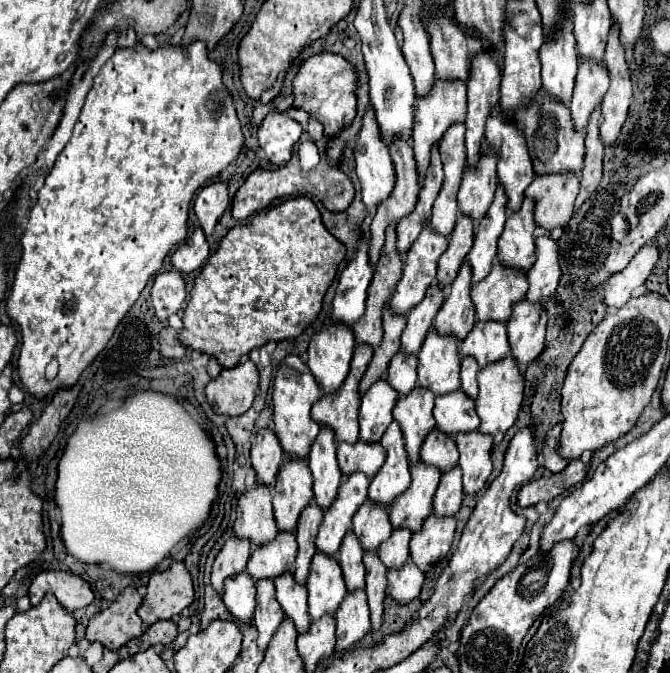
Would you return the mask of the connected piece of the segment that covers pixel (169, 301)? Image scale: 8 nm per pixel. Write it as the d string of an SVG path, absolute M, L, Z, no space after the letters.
M172 270L172 272L158 274L150 292L158 320L166 322L172 314L176 314L182 308L186 296L188 292L186 292L186 284L180 272Z

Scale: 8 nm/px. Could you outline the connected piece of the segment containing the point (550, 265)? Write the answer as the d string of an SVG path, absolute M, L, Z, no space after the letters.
M540 236L536 240L536 262L530 270L528 282L528 302L544 304L548 298L554 296L558 280L560 280L560 264L558 264L558 244L552 236Z

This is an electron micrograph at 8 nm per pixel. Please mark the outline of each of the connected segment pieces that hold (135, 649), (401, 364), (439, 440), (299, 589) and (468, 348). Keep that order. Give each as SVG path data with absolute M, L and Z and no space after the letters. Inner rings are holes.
M160 620L160 622L152 624L150 628L146 628L146 632L144 632L142 636L130 640L130 642L126 644L126 648L128 648L130 654L138 654L138 652L148 650L148 648L152 648L152 646L156 646L156 644L164 644L164 646L166 646L166 644L170 644L176 636L178 636L176 624L174 624L172 620Z
M398 352L388 368L388 384L400 394L406 396L416 388L416 356L406 356L402 352Z
M432 430L420 450L420 458L428 466L436 466L440 472L450 470L458 464L458 450L454 438L442 434L440 430Z
M290 572L274 578L276 586L276 600L280 602L284 614L294 622L298 634L310 628L310 616L306 606L306 586L298 586Z
M476 322L470 336L458 348L460 356L472 356L480 368L498 362L510 354L506 324L500 322Z

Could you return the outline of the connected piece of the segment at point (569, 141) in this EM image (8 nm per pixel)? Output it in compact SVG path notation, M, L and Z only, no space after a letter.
M542 90L538 92L534 104L518 114L518 130L526 138L526 146L534 164L536 176L546 174L582 174L584 162L584 132L578 132L572 124L568 106L548 98Z

